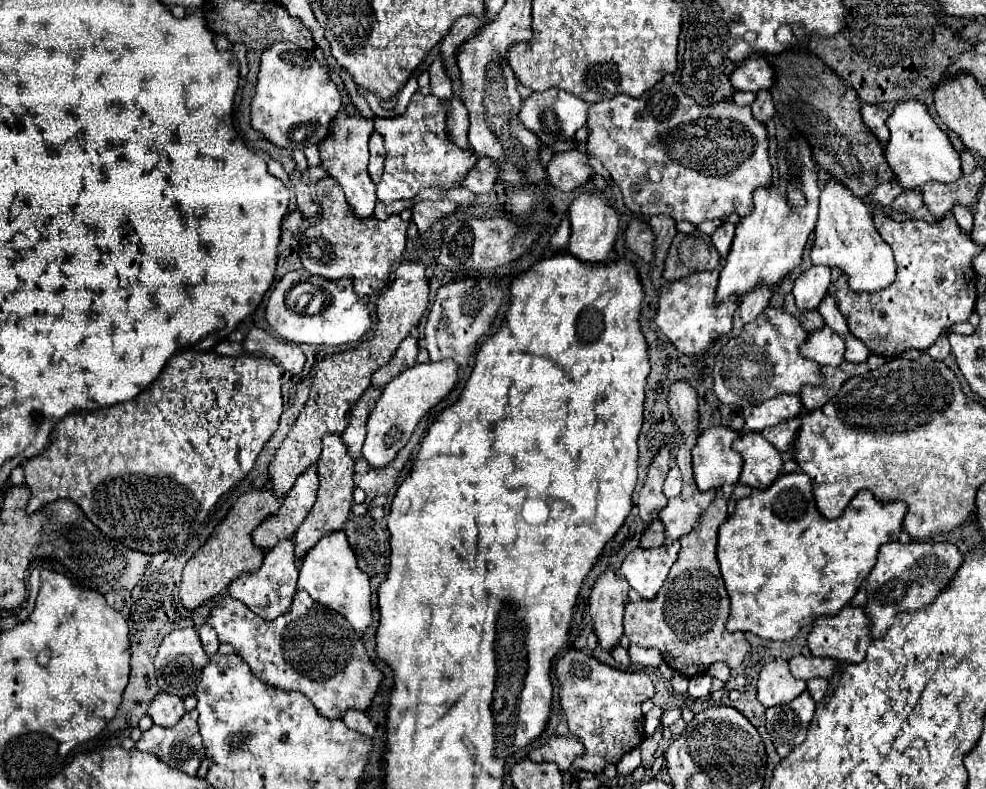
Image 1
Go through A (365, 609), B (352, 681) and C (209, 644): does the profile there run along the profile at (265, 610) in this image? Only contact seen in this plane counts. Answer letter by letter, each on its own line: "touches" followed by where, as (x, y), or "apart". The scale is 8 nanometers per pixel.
A: touches (298, 574)
B: touches (256, 613)
C: apart

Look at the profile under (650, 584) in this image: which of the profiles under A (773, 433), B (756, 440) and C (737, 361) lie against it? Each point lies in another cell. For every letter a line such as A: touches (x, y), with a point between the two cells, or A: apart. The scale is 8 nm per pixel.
A: apart
B: apart
C: apart

